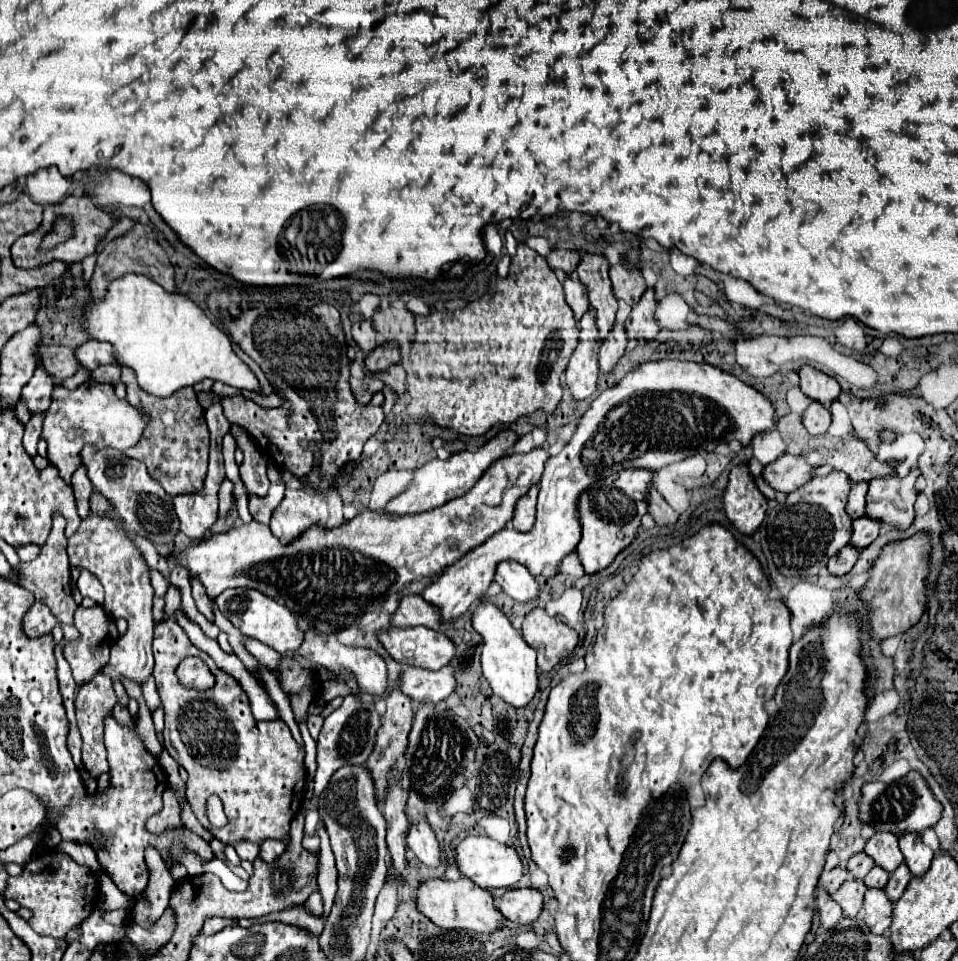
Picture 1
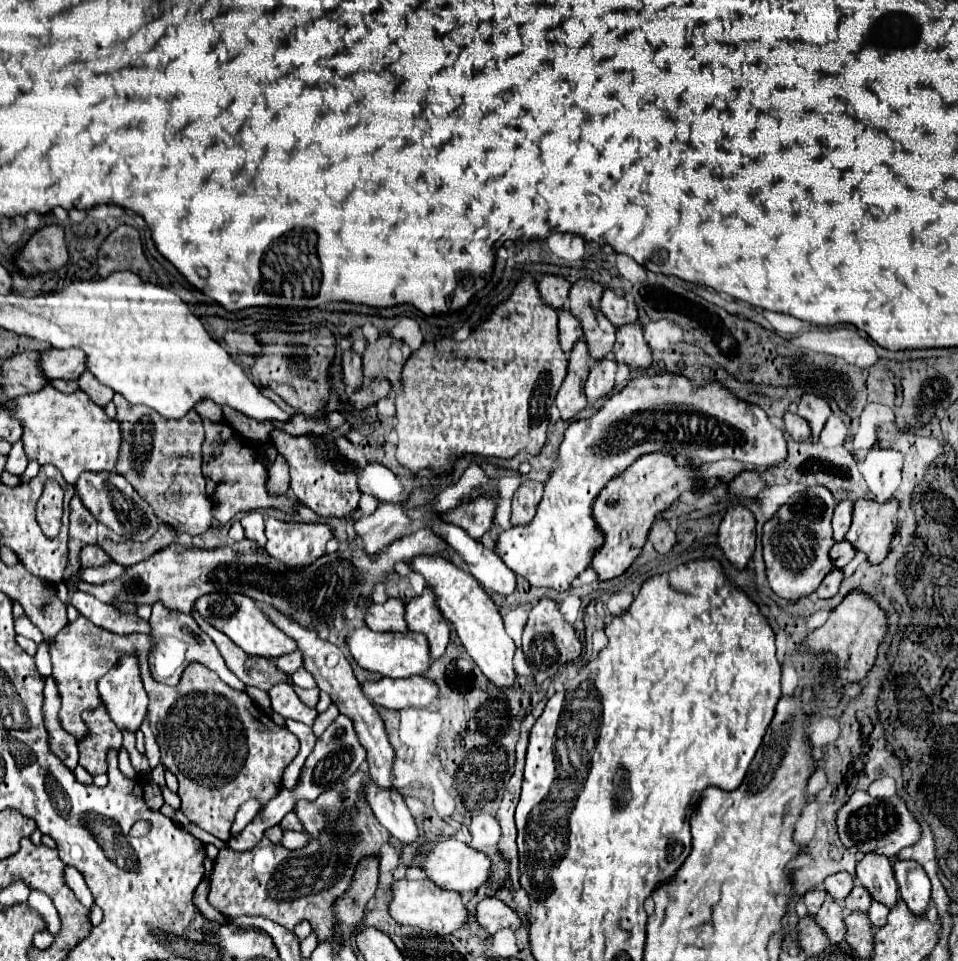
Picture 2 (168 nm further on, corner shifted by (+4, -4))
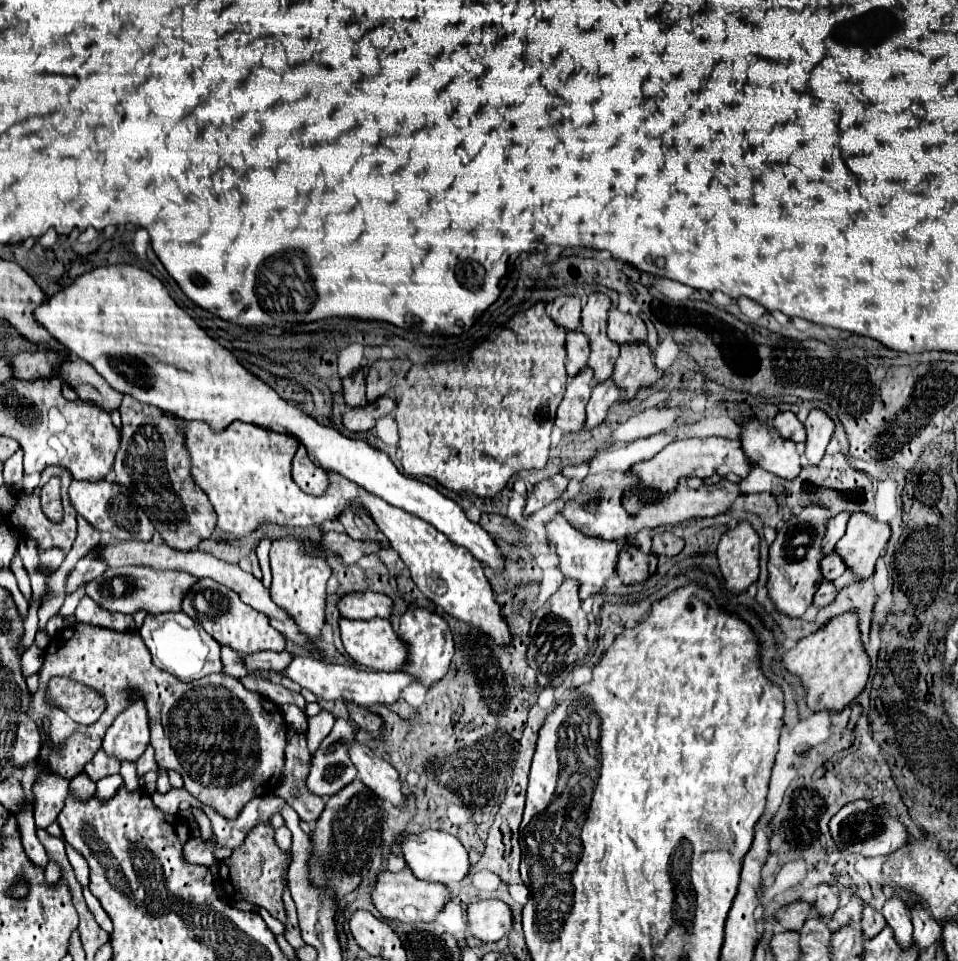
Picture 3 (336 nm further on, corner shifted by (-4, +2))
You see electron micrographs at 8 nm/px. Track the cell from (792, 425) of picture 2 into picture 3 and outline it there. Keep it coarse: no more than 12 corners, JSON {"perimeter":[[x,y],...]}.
{"perimeter":[[791,411],[779,413],[773,427],[795,443],[807,439],[803,423]]}

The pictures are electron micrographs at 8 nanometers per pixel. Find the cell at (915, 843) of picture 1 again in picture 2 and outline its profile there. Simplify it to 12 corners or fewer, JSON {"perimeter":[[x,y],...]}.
{"perimeter":[[911,859],[897,861],[899,897],[913,915],[929,907],[929,877]]}

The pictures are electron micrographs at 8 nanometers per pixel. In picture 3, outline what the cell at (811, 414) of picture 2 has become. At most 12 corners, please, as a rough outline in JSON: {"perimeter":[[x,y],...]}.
{"perimeter":[[817,407],[805,421],[805,459],[817,465],[835,423]]}

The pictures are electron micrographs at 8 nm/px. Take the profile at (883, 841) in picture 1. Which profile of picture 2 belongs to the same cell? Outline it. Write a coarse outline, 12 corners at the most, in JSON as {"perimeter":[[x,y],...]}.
{"perimeter":[[867,853],[857,879],[875,901],[889,909],[899,891],[891,861]]}

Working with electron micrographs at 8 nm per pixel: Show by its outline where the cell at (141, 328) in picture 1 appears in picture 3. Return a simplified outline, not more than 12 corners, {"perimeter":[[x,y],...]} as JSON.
{"perimeter":[[135,265],[35,321],[119,393],[215,431],[295,435],[315,465],[497,573],[495,539],[387,453],[317,423]]}

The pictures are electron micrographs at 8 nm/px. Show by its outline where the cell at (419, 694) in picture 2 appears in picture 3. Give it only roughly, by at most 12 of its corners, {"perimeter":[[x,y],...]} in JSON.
{"perimeter":[[295,657],[283,671],[319,699],[391,705],[415,679],[405,671]]}

